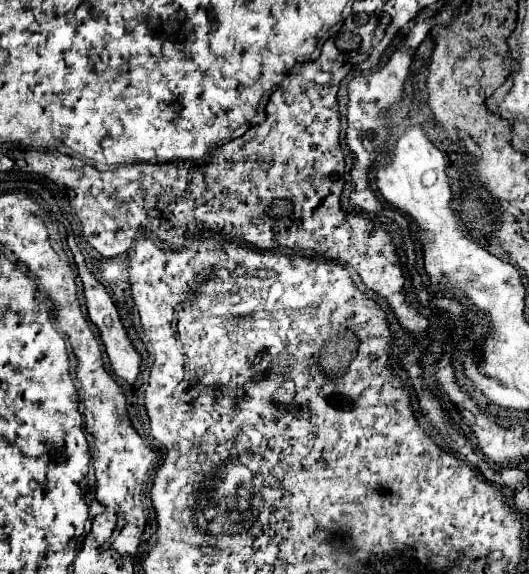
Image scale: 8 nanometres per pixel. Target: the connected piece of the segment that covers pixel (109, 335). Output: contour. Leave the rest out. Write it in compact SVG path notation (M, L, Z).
M73 255L74 261L80 273L80 279L84 283L84 297L86 297L86 309L88 309L88 317L90 321L98 327L100 331L100 337L102 337L102 343L106 347L106 353L108 353L108 359L110 359L110 365L112 365L112 371L116 373L116 377L128 385L134 385L136 383L136 377L140 373L140 355L136 353L136 349L132 347L124 327L122 327L122 321L118 317L118 311L110 299L110 295L106 293L104 285L98 283L94 279L94 275L88 271L88 267L85 263L83 255Z

